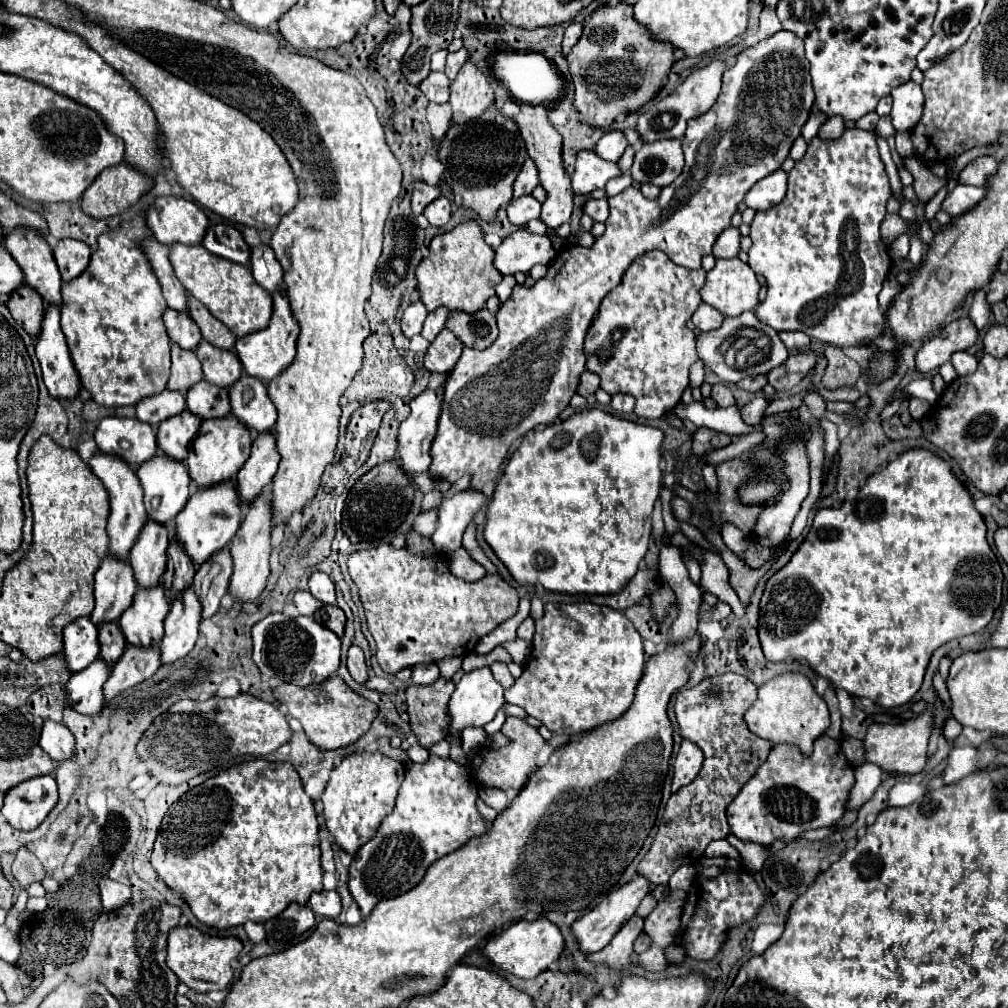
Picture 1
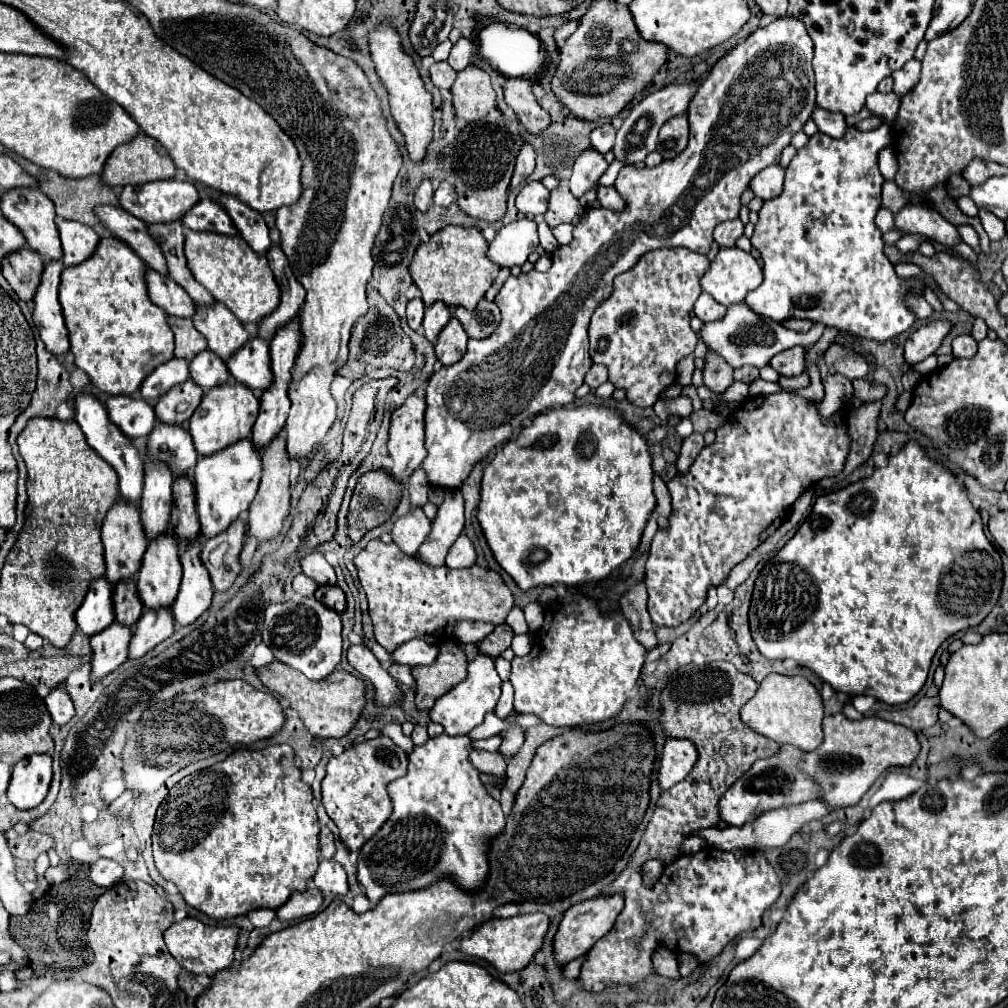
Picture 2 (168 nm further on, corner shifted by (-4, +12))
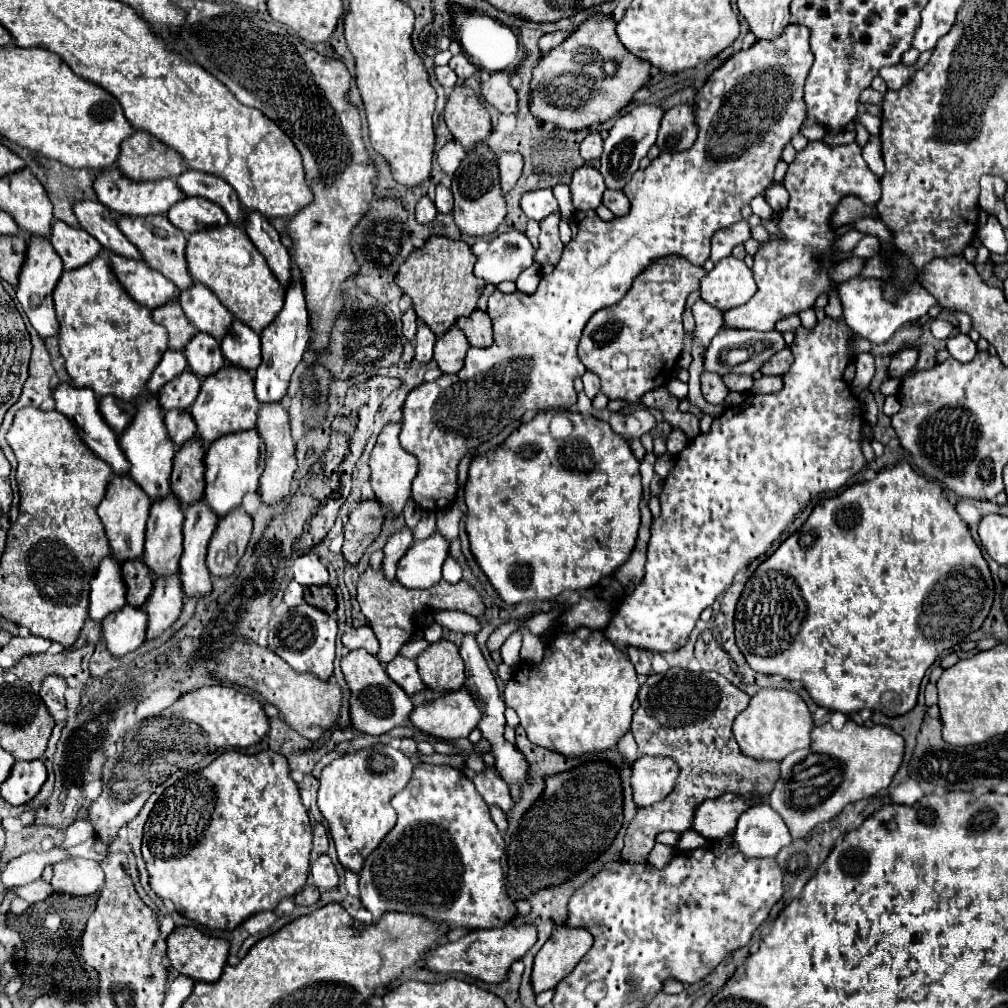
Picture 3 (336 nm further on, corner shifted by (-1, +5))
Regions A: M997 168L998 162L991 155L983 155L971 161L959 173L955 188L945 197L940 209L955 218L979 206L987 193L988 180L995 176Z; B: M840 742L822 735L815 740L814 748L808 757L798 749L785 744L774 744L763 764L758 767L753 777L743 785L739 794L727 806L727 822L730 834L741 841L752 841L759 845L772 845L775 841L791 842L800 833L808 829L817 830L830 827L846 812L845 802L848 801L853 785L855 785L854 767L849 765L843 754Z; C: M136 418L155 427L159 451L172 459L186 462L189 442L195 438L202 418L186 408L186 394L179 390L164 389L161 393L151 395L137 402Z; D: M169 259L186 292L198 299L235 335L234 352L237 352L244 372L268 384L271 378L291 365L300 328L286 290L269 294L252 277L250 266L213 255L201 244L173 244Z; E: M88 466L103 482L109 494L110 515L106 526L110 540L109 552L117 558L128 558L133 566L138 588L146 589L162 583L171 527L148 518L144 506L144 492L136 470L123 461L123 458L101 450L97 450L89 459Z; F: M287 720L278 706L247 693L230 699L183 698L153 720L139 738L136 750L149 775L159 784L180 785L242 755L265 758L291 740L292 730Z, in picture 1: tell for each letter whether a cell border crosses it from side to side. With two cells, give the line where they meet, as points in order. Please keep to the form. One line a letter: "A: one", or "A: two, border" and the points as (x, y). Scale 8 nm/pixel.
A: two, border (957, 183), (961, 182), (963, 184), (985, 187)
B: one
C: two, border (186, 408), (162, 420), (156, 427)
D: two, border (272, 294), (272, 311), (267, 324), (263, 328), (244, 334), (236, 340)
E: two, border (148, 518), (144, 522), (137, 540), (128, 551), (128, 557)
F: one

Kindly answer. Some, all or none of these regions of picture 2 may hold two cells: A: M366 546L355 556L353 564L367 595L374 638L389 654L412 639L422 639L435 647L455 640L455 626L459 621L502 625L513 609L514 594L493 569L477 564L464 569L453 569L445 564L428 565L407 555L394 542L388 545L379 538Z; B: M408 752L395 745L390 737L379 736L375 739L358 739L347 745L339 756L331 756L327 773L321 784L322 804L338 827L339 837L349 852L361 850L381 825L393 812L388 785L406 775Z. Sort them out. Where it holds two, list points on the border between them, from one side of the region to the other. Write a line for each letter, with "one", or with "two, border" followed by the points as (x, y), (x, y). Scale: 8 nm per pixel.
A: one
B: one

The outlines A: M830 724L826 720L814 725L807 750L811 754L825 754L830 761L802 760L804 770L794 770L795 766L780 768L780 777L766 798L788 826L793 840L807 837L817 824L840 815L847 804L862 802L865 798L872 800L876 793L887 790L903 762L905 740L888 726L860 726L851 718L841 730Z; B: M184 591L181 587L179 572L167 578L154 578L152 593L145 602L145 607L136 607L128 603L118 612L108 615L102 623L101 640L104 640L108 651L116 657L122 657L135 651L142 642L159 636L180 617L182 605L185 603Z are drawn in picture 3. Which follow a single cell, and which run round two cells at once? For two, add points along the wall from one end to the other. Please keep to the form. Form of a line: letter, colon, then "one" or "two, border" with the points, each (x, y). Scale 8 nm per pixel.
A: one
B: two, border (145, 607), (144, 612), (147, 616), (147, 626), (144, 635), (147, 639)

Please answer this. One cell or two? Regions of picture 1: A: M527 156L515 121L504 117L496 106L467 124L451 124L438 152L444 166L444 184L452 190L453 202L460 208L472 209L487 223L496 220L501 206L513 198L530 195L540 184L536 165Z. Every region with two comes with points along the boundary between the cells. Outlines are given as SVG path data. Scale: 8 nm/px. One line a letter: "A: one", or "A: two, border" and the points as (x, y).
A: two, border (527, 157), (512, 184), (512, 195), (514, 197)

